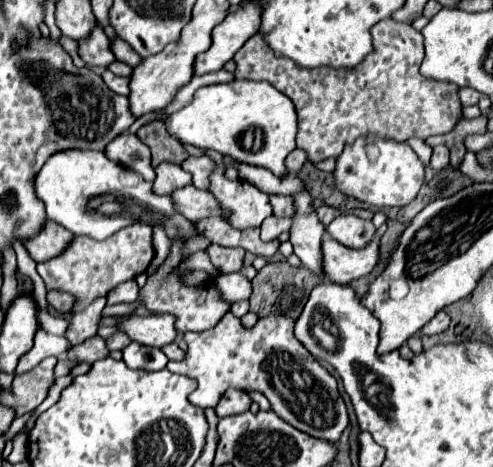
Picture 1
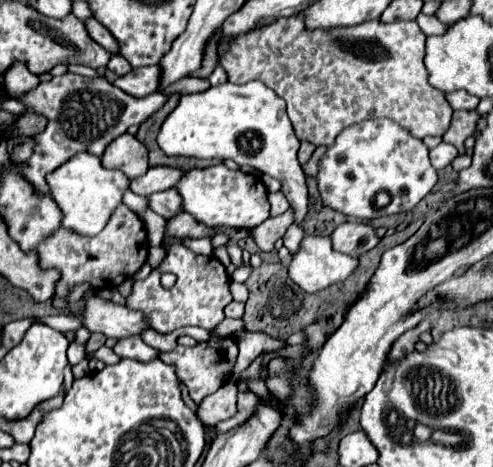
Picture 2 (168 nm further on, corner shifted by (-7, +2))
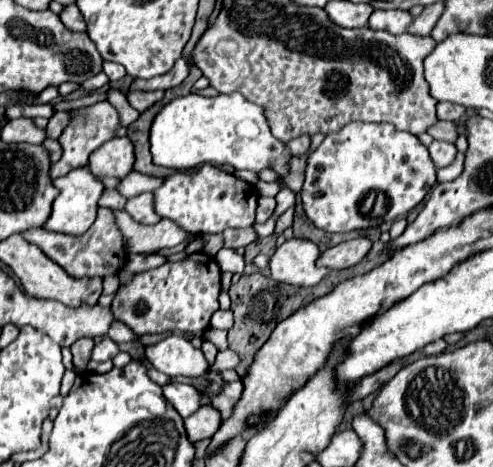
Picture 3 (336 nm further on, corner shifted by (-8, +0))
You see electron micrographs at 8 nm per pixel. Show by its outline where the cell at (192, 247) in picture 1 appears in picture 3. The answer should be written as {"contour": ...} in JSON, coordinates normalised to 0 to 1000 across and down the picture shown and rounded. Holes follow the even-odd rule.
{"contour":[[[511,484],[503,488],[467,488],[454,493],[454,527],[458,531],[487,531],[487,527],[503,527],[511,518],[523,514],[523,501]]]}

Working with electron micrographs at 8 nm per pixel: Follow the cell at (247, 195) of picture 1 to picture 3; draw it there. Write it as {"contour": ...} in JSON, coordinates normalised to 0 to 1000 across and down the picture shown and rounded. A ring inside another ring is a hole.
{"contour":[[[410,355],[406,364],[389,364],[389,373],[357,368],[349,377],[337,377],[329,398],[316,403],[308,420],[312,454],[325,467],[345,467],[385,501],[438,501],[454,497],[458,488],[511,484],[523,411],[511,394],[483,385],[479,377],[458,373],[438,355]]]}

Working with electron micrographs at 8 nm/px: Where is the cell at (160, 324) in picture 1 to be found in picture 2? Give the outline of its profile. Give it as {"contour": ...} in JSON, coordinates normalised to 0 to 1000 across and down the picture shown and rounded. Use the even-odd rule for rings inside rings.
{"contour":[[[185,634],[176,642],[176,660],[168,668],[172,698],[185,711],[205,711],[217,724],[262,724],[286,719],[302,698],[290,668],[262,664],[258,655],[237,655],[229,647],[213,647],[201,634]]]}

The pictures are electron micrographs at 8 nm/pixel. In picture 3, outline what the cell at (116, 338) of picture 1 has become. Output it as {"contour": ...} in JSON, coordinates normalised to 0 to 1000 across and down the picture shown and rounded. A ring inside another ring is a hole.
{"contour":[[[187,724],[154,728],[154,732],[142,741],[142,754],[146,754],[146,762],[150,762],[150,784],[154,784],[158,797],[170,797],[170,792],[174,792],[178,758],[187,754],[187,741],[191,741],[191,728],[187,728]]]}

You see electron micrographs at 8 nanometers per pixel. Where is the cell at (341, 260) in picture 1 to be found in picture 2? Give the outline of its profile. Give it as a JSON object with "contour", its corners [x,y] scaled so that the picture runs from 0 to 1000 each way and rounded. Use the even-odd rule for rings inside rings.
{"contour":[[[619,505],[606,540],[590,552],[586,591],[619,625],[647,625],[708,595],[724,570],[728,552],[675,535],[667,505]]]}

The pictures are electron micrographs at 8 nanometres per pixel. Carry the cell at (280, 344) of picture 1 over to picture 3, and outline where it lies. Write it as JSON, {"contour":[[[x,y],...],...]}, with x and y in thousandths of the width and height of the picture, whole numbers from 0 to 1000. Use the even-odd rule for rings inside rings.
{"contour":[[[341,822],[329,827],[329,835],[341,865],[349,865],[369,895],[381,895],[406,874],[406,839],[385,822]]]}

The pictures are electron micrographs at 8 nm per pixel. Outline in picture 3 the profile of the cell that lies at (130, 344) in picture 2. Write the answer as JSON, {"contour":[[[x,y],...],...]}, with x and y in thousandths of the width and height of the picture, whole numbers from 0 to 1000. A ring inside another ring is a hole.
{"contour":[[[211,719],[211,724],[207,724],[207,732],[199,732],[199,737],[187,745],[187,762],[183,762],[183,771],[195,771],[195,775],[227,771],[239,754],[243,754],[243,749],[239,749],[239,737]]]}

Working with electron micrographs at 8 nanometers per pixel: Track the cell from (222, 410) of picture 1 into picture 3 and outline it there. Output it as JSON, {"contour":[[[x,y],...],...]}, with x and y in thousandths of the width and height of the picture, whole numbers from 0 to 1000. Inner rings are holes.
{"contour":[[[410,869],[406,878],[398,878],[385,895],[373,899],[373,916],[381,929],[385,946],[402,946],[414,938],[430,938],[430,929],[446,916],[446,882],[430,878],[430,869]]]}

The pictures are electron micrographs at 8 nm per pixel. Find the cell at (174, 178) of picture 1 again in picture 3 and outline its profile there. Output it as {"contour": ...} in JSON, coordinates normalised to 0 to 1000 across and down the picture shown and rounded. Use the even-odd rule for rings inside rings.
{"contour":[[[264,368],[252,385],[243,385],[235,407],[252,424],[268,424],[268,420],[280,420],[280,415],[292,415],[292,411],[312,411],[316,398],[325,398],[325,390],[329,390],[325,381],[292,381],[292,373]]]}

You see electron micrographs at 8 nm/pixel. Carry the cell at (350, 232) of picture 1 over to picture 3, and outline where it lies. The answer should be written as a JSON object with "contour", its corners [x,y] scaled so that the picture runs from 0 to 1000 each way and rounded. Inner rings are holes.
{"contour":[[[722,510],[722,514],[706,514],[694,518],[661,540],[649,544],[649,552],[641,557],[645,570],[669,574],[669,578],[694,578],[694,574],[710,574],[718,565],[726,565],[742,540],[751,535],[755,518],[746,510]]]}

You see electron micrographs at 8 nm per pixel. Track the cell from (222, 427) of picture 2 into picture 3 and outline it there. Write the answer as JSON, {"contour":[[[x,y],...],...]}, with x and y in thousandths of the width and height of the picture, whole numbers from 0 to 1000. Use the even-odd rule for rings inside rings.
{"contour":[[[454,818],[454,827],[442,835],[442,844],[434,844],[426,852],[426,865],[434,874],[442,874],[450,895],[462,895],[462,887],[471,887],[471,861],[479,861],[479,852],[487,852],[491,844],[491,818]]]}

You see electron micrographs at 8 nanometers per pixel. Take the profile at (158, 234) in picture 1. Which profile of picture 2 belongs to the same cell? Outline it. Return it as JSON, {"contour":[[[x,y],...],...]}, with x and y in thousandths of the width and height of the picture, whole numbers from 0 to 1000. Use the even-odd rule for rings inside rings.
{"contour":[[[258,407],[249,418],[249,435],[274,454],[288,454],[302,448],[298,424],[280,420],[266,407]]]}

